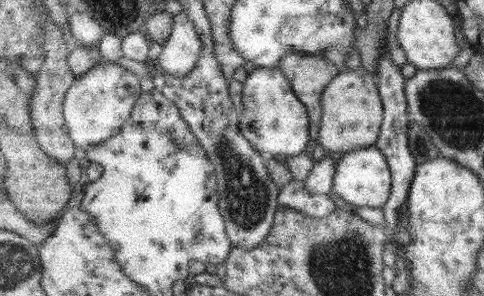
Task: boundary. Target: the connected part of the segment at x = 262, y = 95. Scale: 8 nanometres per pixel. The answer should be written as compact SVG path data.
M257 67L249 73L242 91L240 134L262 154L282 159L304 153L311 139L311 120L290 80L280 67Z

